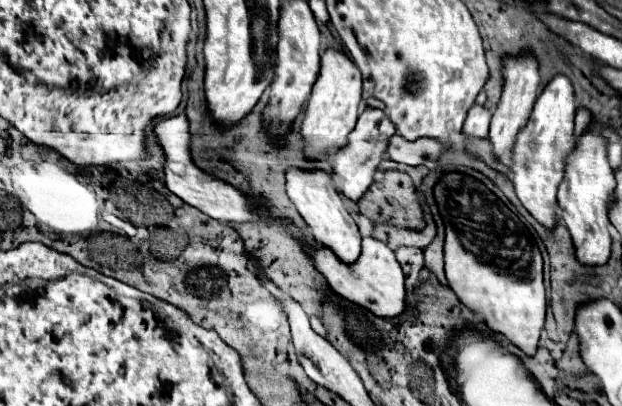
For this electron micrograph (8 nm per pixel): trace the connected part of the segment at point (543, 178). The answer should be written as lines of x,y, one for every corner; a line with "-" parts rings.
556,75
540,93
526,129
522,129
522,133
518,133
516,137
516,145
512,153
510,171
514,173
512,177
514,191
520,203
524,205
524,209
548,231
552,231
558,221
556,191
564,177
566,157
572,153
576,145
574,115
576,115
574,89
564,75

